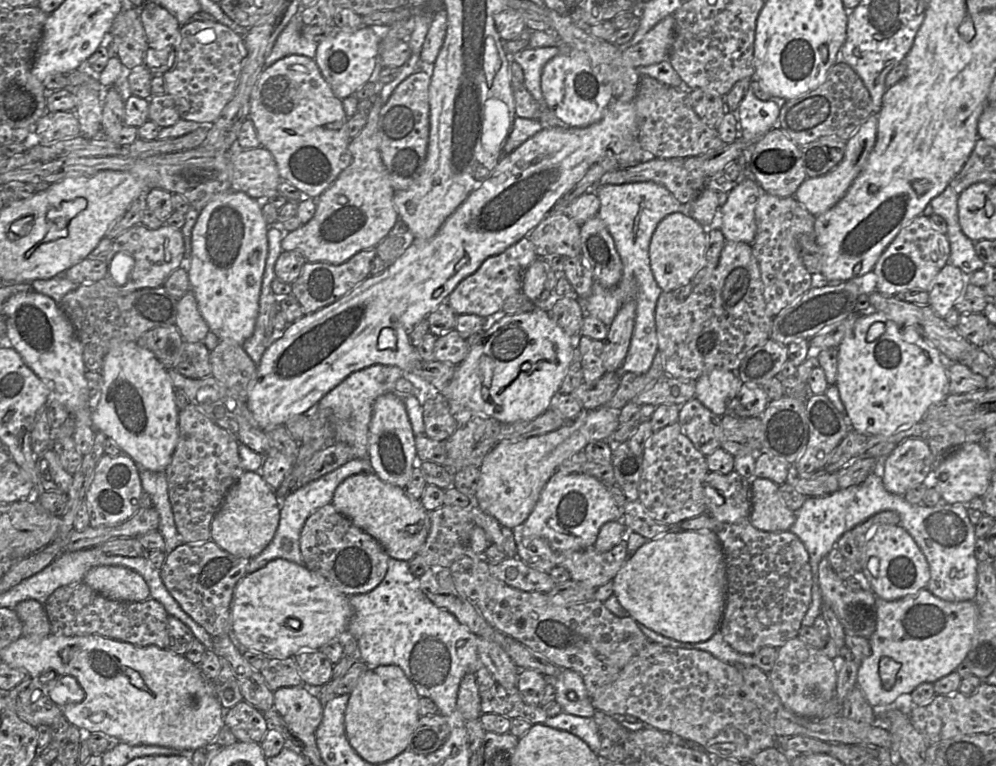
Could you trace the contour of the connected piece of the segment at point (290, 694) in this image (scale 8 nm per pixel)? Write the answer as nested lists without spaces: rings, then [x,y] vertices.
[[[305,685],[282,687],[273,692],[274,709],[288,728],[298,734],[314,734],[323,716],[323,701]]]

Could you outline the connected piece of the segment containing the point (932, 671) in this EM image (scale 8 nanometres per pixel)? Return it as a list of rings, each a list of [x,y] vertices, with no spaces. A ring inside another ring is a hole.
[[[926,588],[915,595],[887,601],[876,598],[877,624],[868,639],[871,654],[858,667],[857,686],[872,707],[891,706],[900,695],[909,695],[924,682],[934,683],[954,672],[969,652],[975,632],[978,609],[974,600],[944,601]],[[886,657],[900,665],[890,690],[884,689],[879,661]]]

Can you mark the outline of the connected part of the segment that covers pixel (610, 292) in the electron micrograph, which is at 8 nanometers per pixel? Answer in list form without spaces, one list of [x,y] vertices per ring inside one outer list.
[[[655,182],[609,184],[595,188],[594,192],[600,201],[597,215],[612,236],[623,265],[622,277],[613,288],[605,288],[594,280],[591,295],[578,299],[578,302],[586,314],[598,318],[608,327],[627,301],[636,301],[634,330],[629,349],[616,373],[620,377],[628,372],[644,374],[651,367],[658,352],[655,308],[662,293],[651,271],[651,238],[660,221],[669,214],[677,212],[691,216],[691,203],[680,203],[667,188]]]

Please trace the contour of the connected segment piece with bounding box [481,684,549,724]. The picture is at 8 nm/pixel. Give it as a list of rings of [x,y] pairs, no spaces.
[[[500,684],[482,693],[481,712],[503,715],[509,719],[522,718],[531,724],[544,724],[549,717],[545,707],[526,704],[518,688],[506,689]]]

